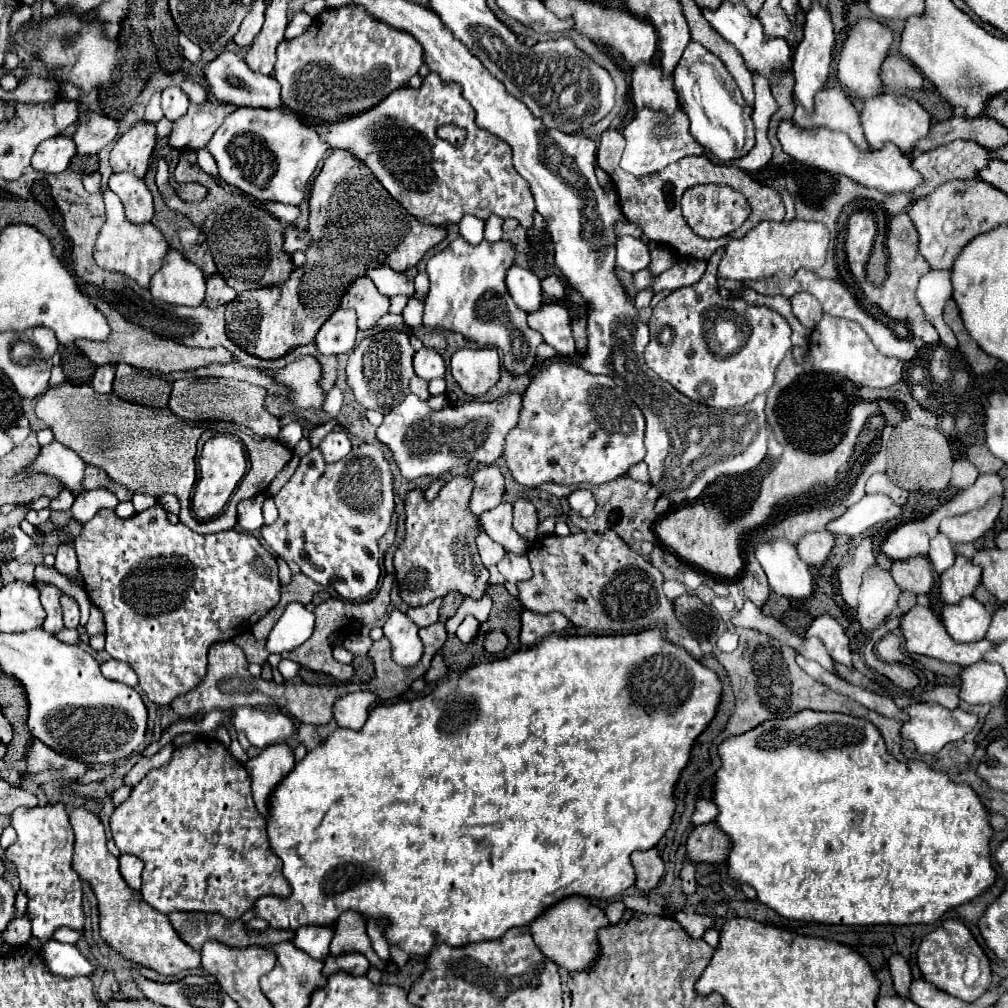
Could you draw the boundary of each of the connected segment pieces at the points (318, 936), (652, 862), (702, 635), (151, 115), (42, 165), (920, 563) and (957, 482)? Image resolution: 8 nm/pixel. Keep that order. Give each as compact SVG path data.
M299 928L295 932L293 944L307 952L311 958L321 960L329 954L329 944L333 938L333 928Z
M655 848L645 852L633 852L631 862L635 866L635 888L641 892L649 892L659 884L663 876L663 860Z
M683 594L675 598L673 604L675 604L675 616L681 622L681 626L687 628L697 640L713 638L717 630L717 620L707 604L703 610L703 602L691 594Z
M155 92L155 94L151 96L151 100L149 100L147 108L145 108L145 116L143 116L143 120L147 120L147 122L157 122L157 120L163 118L161 104L159 104L159 96L161 96L161 92Z
M59 134L37 146L37 150L31 158L31 166L37 172L59 174L69 166L73 156L75 156L75 142L71 138Z
M915 556L913 560L893 562L891 576L897 586L913 594L929 594L933 588L933 570L925 556Z
M957 460L953 464L951 486L955 486L957 490L965 490L967 486L971 486L977 480L977 476L979 476L979 472L977 472L977 468L969 460Z

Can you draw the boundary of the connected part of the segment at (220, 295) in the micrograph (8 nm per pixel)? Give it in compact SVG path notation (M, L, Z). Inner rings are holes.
M211 274L211 276L207 278L205 304L207 304L209 308L217 308L217 306L221 306L221 304L227 304L227 302L231 302L235 296L237 296L237 292L235 292L231 286L227 286L227 282L223 280L221 274Z

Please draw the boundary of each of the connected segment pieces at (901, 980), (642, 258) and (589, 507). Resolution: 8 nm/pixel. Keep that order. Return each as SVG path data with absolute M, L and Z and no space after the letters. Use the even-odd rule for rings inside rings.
M893 954L887 962L887 968L889 968L889 974L893 978L893 986L899 992L899 996L907 998L909 984L911 984L911 970L909 970L905 958L901 954Z
M623 236L615 252L615 268L625 272L639 272L649 266L649 248L643 240Z
M579 488L567 500L569 500L571 510L575 514L579 514L581 518L591 518L593 516L593 512L595 512L595 498L593 498L593 494L589 490Z

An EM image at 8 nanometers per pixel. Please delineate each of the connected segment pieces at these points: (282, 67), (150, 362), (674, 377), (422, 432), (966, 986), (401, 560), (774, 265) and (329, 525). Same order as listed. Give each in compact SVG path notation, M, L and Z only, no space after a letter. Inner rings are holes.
M337 8L333 12L321 12L305 34L289 42L283 40L277 46L274 77L281 84L281 98L289 104L289 108L303 116L313 116L315 120L333 120L333 116L349 116L349 112L361 112L379 104L389 92L407 86L407 80L419 72L421 64L423 50L413 36L369 18L367 12L361 12L361 8Z
M95 298L93 304L105 314L111 326L111 336L107 342L89 342L89 340L77 340L77 348L83 350L95 364L119 364L125 362L129 366L145 368L145 370L157 370L161 374L173 374L173 372L191 372L201 366L211 366L211 364L229 364L233 362L233 354L225 348L191 348L181 342L161 338L153 334L151 330L145 330L129 320L125 320L113 306L109 306L105 300Z
M713 264L697 284L671 292L653 308L649 332L647 366L687 398L719 410L745 406L757 394L767 392L773 386L775 368L785 358L785 352L791 350L791 328L785 318L765 306L749 306L743 298L723 298L717 290ZM721 320L735 322L737 330L741 330L741 348L725 358L711 354L707 346L707 326L715 326ZM665 328L671 328L669 342L659 338Z
M505 394L503 398L495 402L465 402L461 406L445 406L443 410L431 410L427 402L419 400L417 396L407 396L399 406L395 406L391 412L385 414L383 424L377 428L377 440L383 442L391 454L395 464L401 470L401 476L407 482L413 482L421 476L429 476L431 480L439 480L457 466L467 466L471 460L479 460L481 464L493 464L505 448L505 436L507 432L517 424L517 414L521 406L521 394Z
M943 920L937 930L923 938L917 950L917 966L927 982L963 1002L975 1002L991 984L989 958L983 954L967 926L959 920Z
M451 478L437 498L427 504L423 494L413 490L405 502L405 540L395 550L393 566L403 600L409 606L425 606L447 592L461 592L479 600L487 590L489 572L473 546L473 532L479 532L477 516L467 512L467 502L473 490L471 478Z
M763 220L753 226L743 238L731 240L725 246L721 262L717 266L717 278L727 280L763 280L775 276L779 270L817 270L825 264L829 248L829 230L821 222L805 222L805 220L791 220L791 222L773 222Z
M361 444L345 456L345 460L329 464L323 460L321 450L311 450L305 454L291 476L291 480L279 490L275 496L275 506L279 510L279 518L261 528L261 536L265 544L275 552L275 556L285 562L295 562L305 576L315 580L321 586L331 586L345 600L359 600L369 596L381 576L379 566L379 538L387 532L391 524L391 516L395 510L395 496L391 486L389 464L383 458L379 446Z

